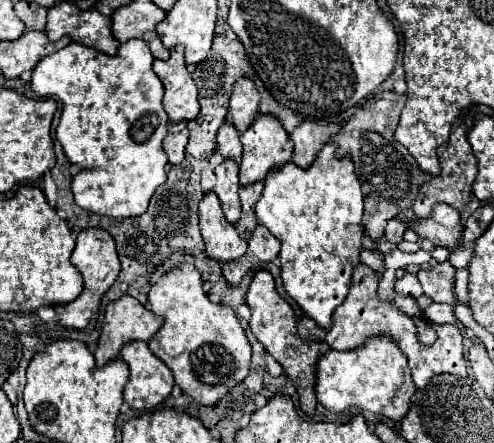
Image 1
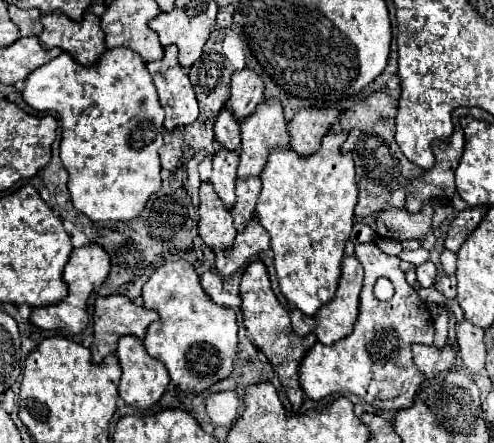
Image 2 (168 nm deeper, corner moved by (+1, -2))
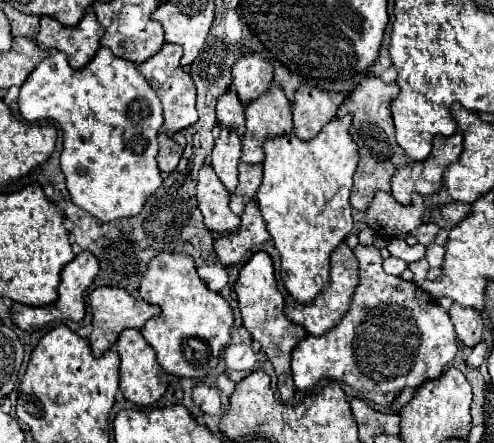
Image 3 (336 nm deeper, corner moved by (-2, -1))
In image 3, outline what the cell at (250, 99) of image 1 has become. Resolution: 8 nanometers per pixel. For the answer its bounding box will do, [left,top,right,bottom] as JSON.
[232,54,272,104]

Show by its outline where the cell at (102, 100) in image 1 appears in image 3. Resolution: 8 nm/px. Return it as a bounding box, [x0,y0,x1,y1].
[18,48,164,222]

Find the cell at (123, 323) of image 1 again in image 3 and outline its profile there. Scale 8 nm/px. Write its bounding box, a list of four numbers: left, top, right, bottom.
[90,286,160,358]

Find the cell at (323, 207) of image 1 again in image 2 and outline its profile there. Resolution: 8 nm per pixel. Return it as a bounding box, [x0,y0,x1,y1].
[255,133,357,315]

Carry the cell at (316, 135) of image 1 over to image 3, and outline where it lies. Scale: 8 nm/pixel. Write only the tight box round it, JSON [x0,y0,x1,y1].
[292,86,344,140]

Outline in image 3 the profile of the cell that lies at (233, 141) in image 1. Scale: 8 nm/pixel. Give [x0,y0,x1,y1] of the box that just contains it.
[216,90,246,138]

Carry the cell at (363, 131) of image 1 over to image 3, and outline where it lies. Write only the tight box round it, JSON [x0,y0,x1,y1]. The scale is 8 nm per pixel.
[338,76,408,212]

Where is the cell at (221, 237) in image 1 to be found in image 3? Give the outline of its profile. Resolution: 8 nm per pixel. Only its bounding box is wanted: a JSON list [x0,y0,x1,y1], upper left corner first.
[196,166,240,234]

